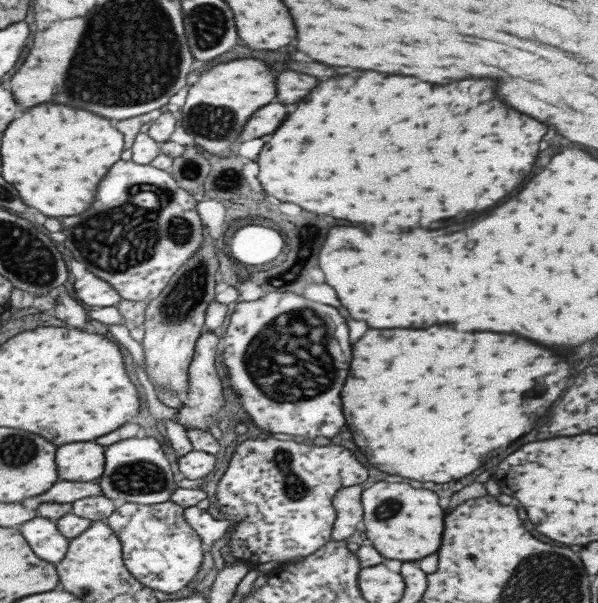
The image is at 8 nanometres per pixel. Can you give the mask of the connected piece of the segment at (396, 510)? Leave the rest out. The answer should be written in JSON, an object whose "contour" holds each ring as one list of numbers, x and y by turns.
{"contour":[[376,482,361,492,364,536,388,560,417,561,435,553,442,536,442,510,434,492,398,482]]}

